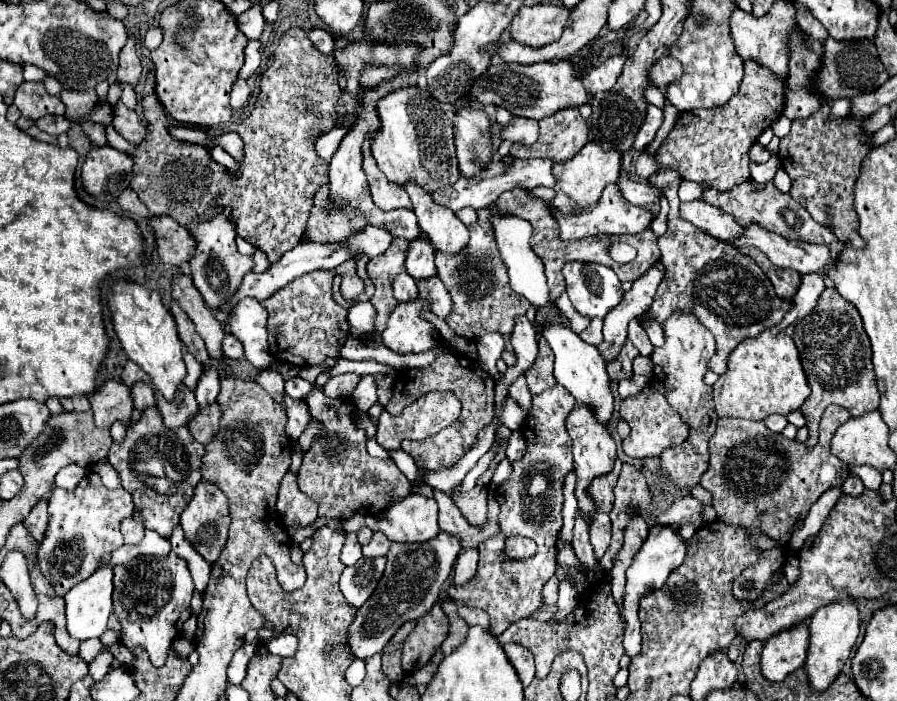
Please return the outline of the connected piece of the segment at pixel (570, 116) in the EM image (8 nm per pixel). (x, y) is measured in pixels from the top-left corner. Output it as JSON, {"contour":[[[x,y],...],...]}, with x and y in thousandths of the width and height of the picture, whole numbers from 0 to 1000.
{"contour":[[[643,154],[623,157],[601,174],[603,194],[596,205],[572,205],[572,225],[612,225],[619,234],[637,228],[654,205],[654,174]]]}

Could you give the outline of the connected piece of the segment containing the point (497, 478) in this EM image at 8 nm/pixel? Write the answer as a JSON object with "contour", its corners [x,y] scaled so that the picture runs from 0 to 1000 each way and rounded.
{"contour":[[[561,653],[561,656],[556,659],[550,682],[547,682],[547,690],[554,690],[554,693],[556,693],[556,690],[561,690],[567,679],[570,679],[570,659],[567,659],[565,653]]]}

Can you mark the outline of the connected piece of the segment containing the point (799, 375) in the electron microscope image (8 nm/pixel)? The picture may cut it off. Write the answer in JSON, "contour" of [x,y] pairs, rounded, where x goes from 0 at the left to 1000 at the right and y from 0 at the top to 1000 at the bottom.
{"contour":[[[926,368],[918,385],[918,391],[900,391],[893,397],[891,417],[882,442],[873,451],[868,462],[851,471],[844,482],[828,485],[817,505],[813,508],[810,531],[795,551],[797,588],[810,596],[831,596],[831,599],[851,599],[860,591],[880,591],[889,585],[904,562],[900,551],[900,536],[895,534],[895,522],[891,516],[889,494],[884,488],[886,462],[911,437],[915,417],[920,414],[920,388],[929,379],[931,368]]]}

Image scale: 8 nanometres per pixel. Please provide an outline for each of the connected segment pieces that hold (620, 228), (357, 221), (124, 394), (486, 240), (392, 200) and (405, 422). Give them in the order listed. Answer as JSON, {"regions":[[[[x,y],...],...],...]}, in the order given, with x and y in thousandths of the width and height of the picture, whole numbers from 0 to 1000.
{"regions":[[[[679,262],[672,271],[663,297],[652,300],[645,308],[630,308],[630,305],[619,302],[619,300],[616,300],[616,305],[619,305],[623,325],[625,325],[625,334],[623,334],[625,342],[648,342],[648,340],[668,337],[668,334],[712,334],[717,328],[724,328],[726,317],[730,314],[730,302],[701,291],[686,262]]],[[[358,265],[351,277],[351,294],[347,300],[340,340],[349,345],[380,345],[396,328],[402,328],[409,317],[402,302],[382,305],[378,300],[362,302],[367,294],[367,265]]],[[[117,545],[106,562],[99,565],[101,585],[106,591],[106,608],[110,611],[124,611],[124,605],[137,602],[144,608],[146,588],[148,588],[148,568],[146,556],[135,545]]],[[[538,297],[532,305],[534,305],[534,314],[527,325],[523,325],[525,340],[523,340],[521,354],[516,357],[516,365],[485,359],[485,377],[489,382],[489,397],[498,408],[498,414],[505,425],[505,448],[498,462],[512,479],[516,479],[521,485],[536,482],[536,479],[541,479],[541,474],[570,476],[572,454],[585,448],[588,439],[592,437],[590,431],[585,431],[583,422],[574,419],[567,411],[565,382],[559,374],[556,357],[552,351],[552,337],[545,322],[547,300]]],[[[407,203],[405,205],[405,240],[411,257],[411,268],[414,268],[414,280],[416,288],[420,291],[420,297],[425,300],[443,300],[443,297],[458,297],[458,282],[449,268],[440,268],[431,260],[431,254],[427,251],[427,245],[420,240],[418,225],[414,223],[414,205]]],[[[476,559],[443,593],[427,585],[423,593],[420,631],[429,642],[440,642],[447,636],[447,631],[452,626],[462,629],[476,626],[478,622],[487,619],[492,611],[505,605],[512,596],[512,588],[514,588],[514,573],[512,573],[512,568],[507,568],[507,562],[503,562],[503,559]]]]}

